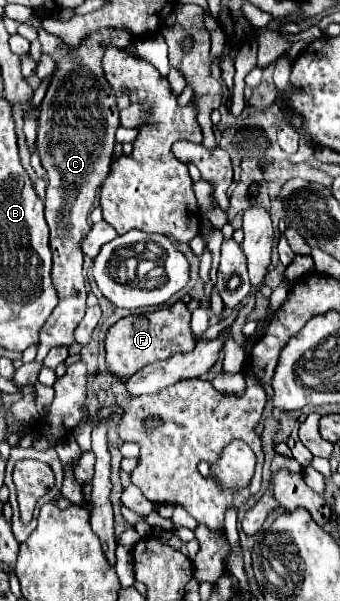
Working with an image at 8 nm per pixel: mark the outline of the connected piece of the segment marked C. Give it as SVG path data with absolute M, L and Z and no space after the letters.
M44 28L38 30L38 38L42 42L42 52L50 54L58 62L58 70L50 80L48 92L40 104L38 112L38 140L36 140L36 150L40 154L42 166L48 172L48 188L46 188L46 222L50 226L50 248L54 254L54 264L52 264L52 284L58 294L58 306L46 320L46 324L40 330L40 344L38 344L38 360L42 360L50 348L62 346L62 344L74 344L74 330L84 318L86 312L86 288L84 288L84 270L82 270L82 250L80 244L90 232L88 226L88 212L92 210L92 204L96 200L96 190L104 182L104 178L110 172L112 164L112 154L114 154L114 134L116 128L120 126L120 112L116 106L116 96L110 90L106 78L102 76L102 56L106 48L110 46L122 46L126 48L132 38L126 34L126 30L98 30L98 34L90 34L86 42L82 42L76 50L68 50L68 46L48 34Z

